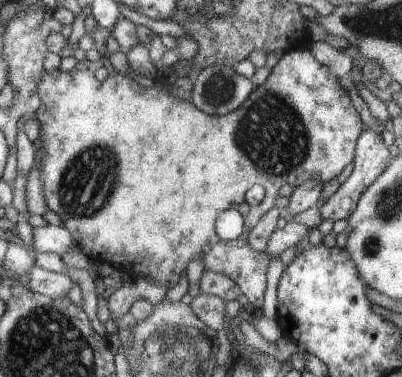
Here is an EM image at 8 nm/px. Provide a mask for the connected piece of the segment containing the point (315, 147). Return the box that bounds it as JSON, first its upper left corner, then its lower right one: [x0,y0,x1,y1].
[33,49,366,309]

